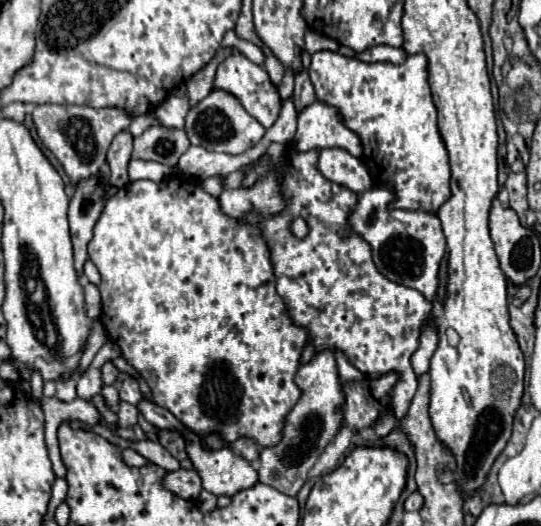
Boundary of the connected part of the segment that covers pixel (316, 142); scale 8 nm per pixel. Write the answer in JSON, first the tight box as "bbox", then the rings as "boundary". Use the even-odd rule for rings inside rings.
{"bbox":[294,102,363,158],"boundary":[[[314,102],[298,114],[298,130],[294,136],[298,150],[340,147],[361,158],[363,148],[356,132],[346,128],[338,108],[326,102]]]}

